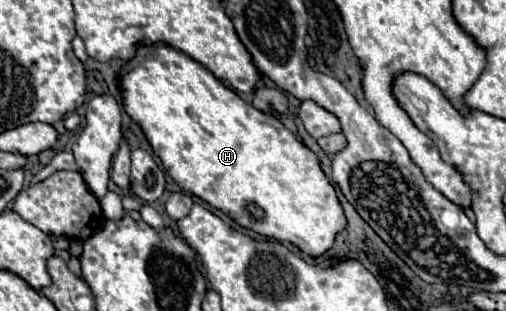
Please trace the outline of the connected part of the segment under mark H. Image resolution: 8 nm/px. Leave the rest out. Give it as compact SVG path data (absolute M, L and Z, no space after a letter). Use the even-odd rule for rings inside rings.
M149 45L149 47L139 47L137 49L137 57L131 59L125 67L123 67L125 75L121 77L121 91L123 91L123 103L125 103L125 111L131 115L131 119L143 129L143 133L147 135L155 155L163 161L167 173L173 177L173 181L185 189L187 193L197 195L199 199L207 201L211 207L223 211L225 215L229 215L235 223L239 223L245 229L251 229L263 237L275 239L275 241L283 241L283 243L291 243L297 249L301 249L303 253L311 255L311 257L321 257L329 251L329 247L333 247L335 243L335 235L339 235L345 227L347 227L347 219L343 213L343 207L335 195L333 185L327 181L317 155L307 149L303 143L297 141L297 137L283 125L279 125L279 121L273 115L267 115L259 109L255 109L251 103L245 103L237 93L233 93L229 87L225 87L221 81L217 81L205 67L201 67L199 63L195 63L191 57L187 57L181 51L175 51L167 45Z

